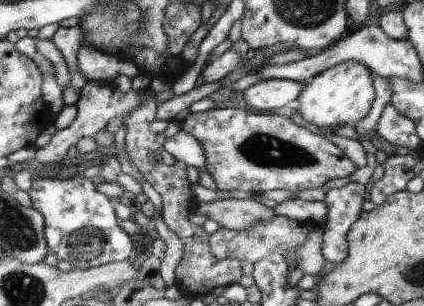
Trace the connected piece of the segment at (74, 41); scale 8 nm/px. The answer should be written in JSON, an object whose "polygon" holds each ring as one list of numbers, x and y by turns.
{"polygon":[[59,26,50,39,55,43,57,52,62,53,71,75,71,85,77,89,81,89,88,82,85,76,80,75,79,67,77,67,77,52,80,50,83,39,85,39,85,32,81,26]]}

